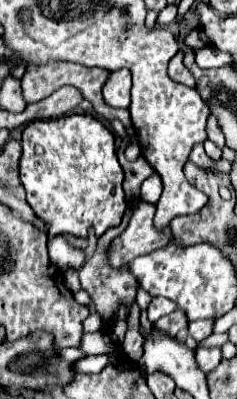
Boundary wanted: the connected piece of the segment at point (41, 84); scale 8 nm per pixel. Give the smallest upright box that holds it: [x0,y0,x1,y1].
[21,62,131,128]

